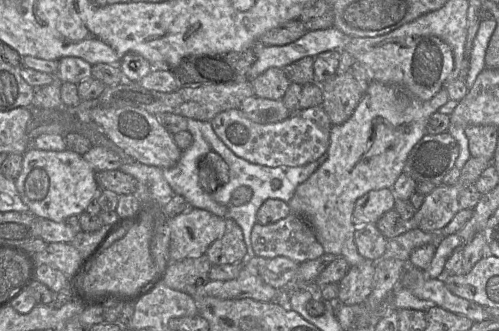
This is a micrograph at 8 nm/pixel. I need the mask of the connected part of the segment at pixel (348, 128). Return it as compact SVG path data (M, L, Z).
M372 81L353 115L345 123L332 126L327 160L306 181L298 185L288 202L290 212L302 217L311 226L325 253L343 257L350 266L365 260L354 241L356 226L352 222L352 215L357 199L371 190L392 189L403 172L410 151L426 134L430 117L449 99L446 88L441 89L430 100L422 101L401 87Z

